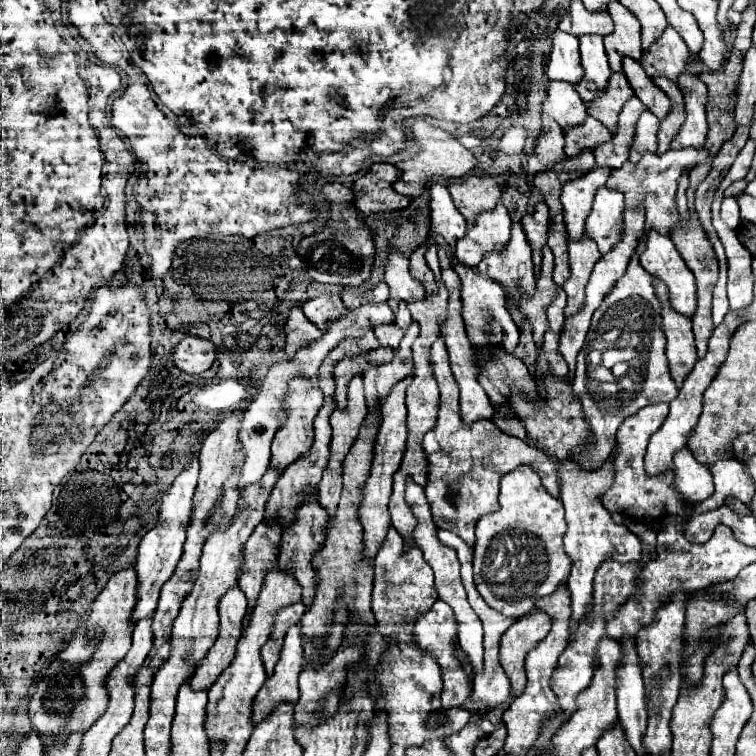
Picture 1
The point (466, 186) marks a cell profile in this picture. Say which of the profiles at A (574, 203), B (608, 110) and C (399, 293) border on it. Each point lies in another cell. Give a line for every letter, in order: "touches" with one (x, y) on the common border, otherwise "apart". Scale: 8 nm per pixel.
A: apart
B: apart
C: apart

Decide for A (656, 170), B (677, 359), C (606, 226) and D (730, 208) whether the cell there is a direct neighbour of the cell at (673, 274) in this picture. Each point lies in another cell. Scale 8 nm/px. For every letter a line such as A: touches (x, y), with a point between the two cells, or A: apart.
A: touches (657, 232)
B: touches (668, 298)
C: apart
D: apart

